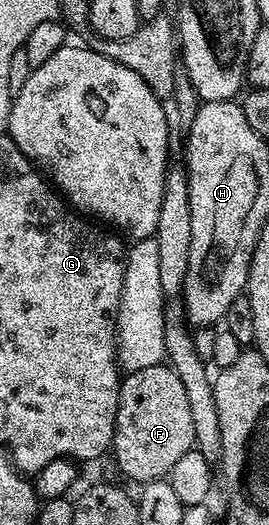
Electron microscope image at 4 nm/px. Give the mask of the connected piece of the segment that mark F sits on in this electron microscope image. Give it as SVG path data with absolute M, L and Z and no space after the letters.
M162 364L128 371L121 379L117 426L113 430L111 447L118 468L136 484L154 482L157 478L165 478L183 452L194 446L195 424L191 424L187 392L172 366Z

